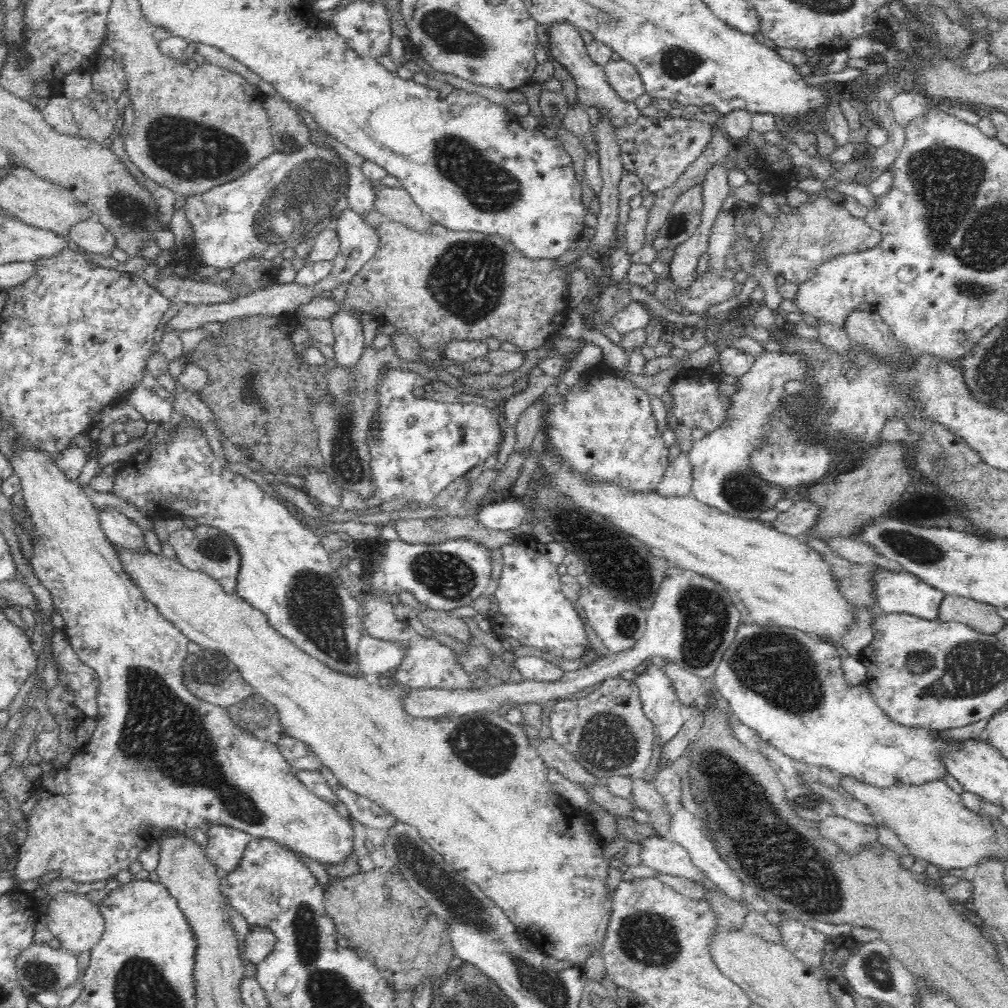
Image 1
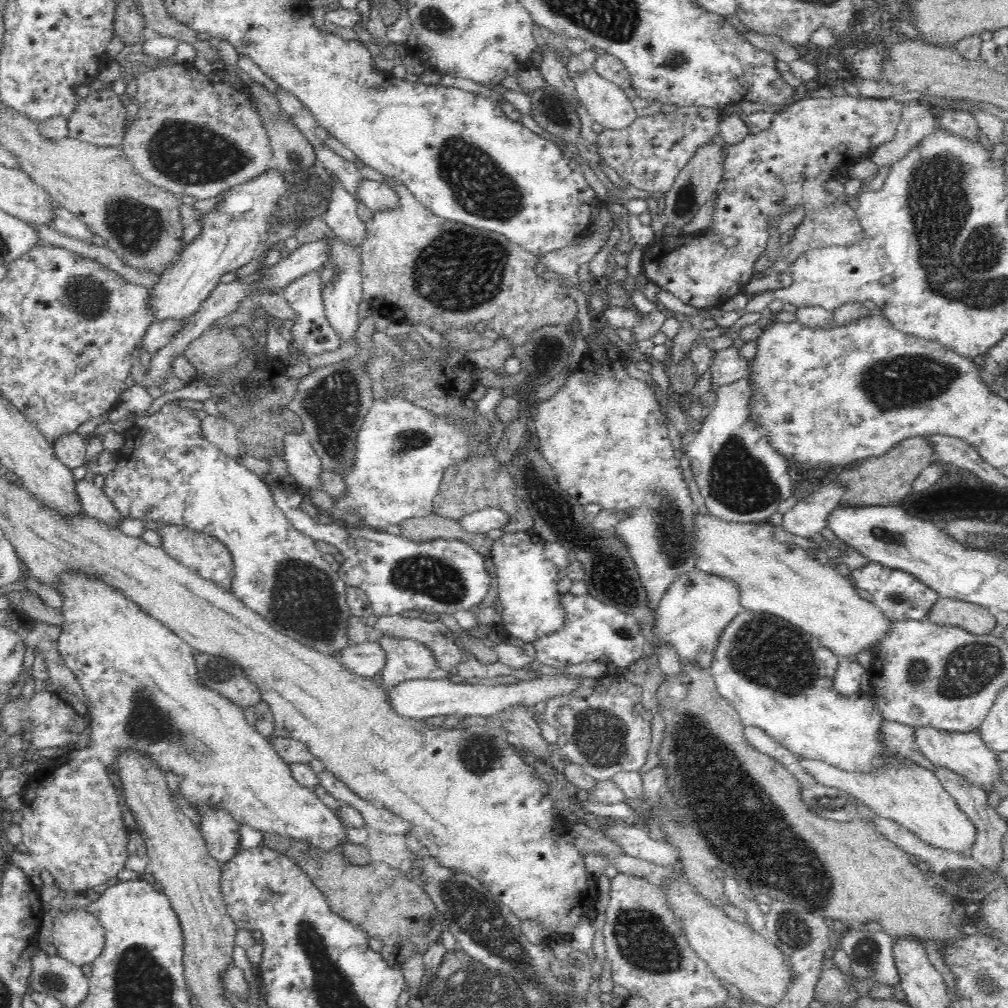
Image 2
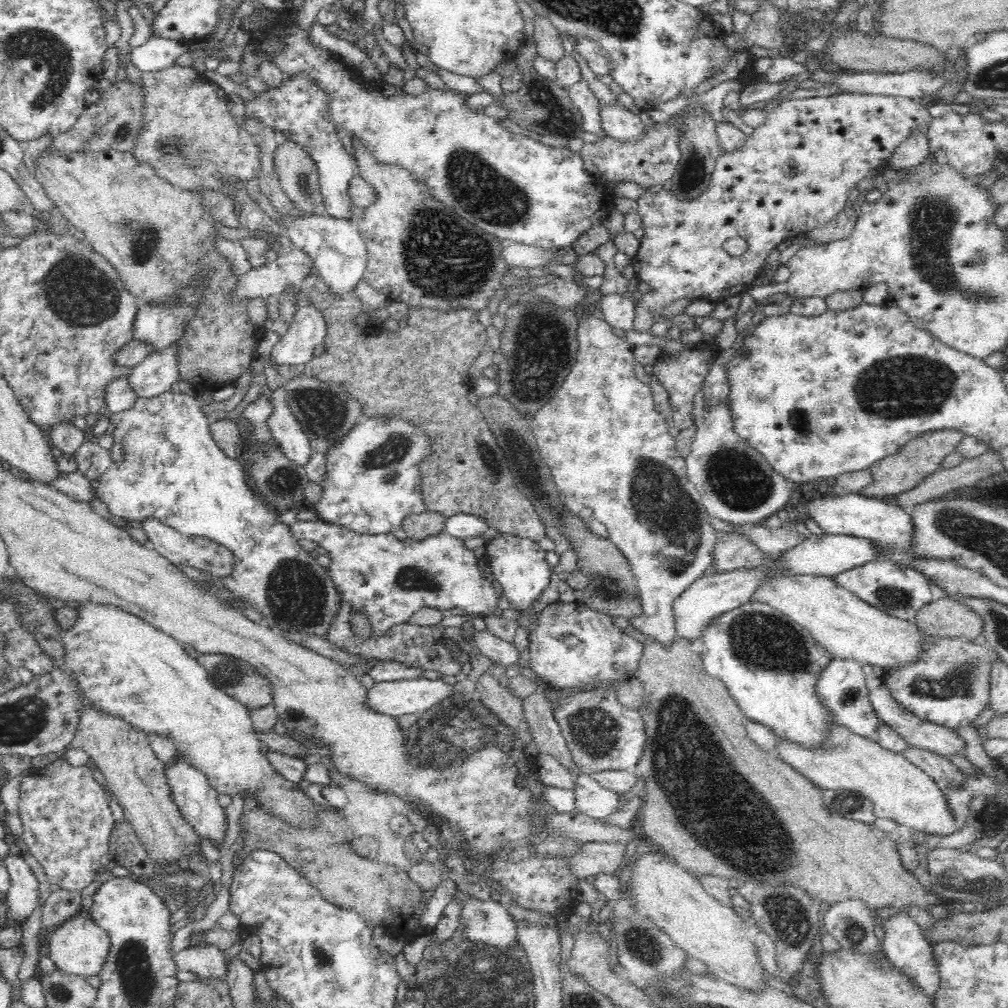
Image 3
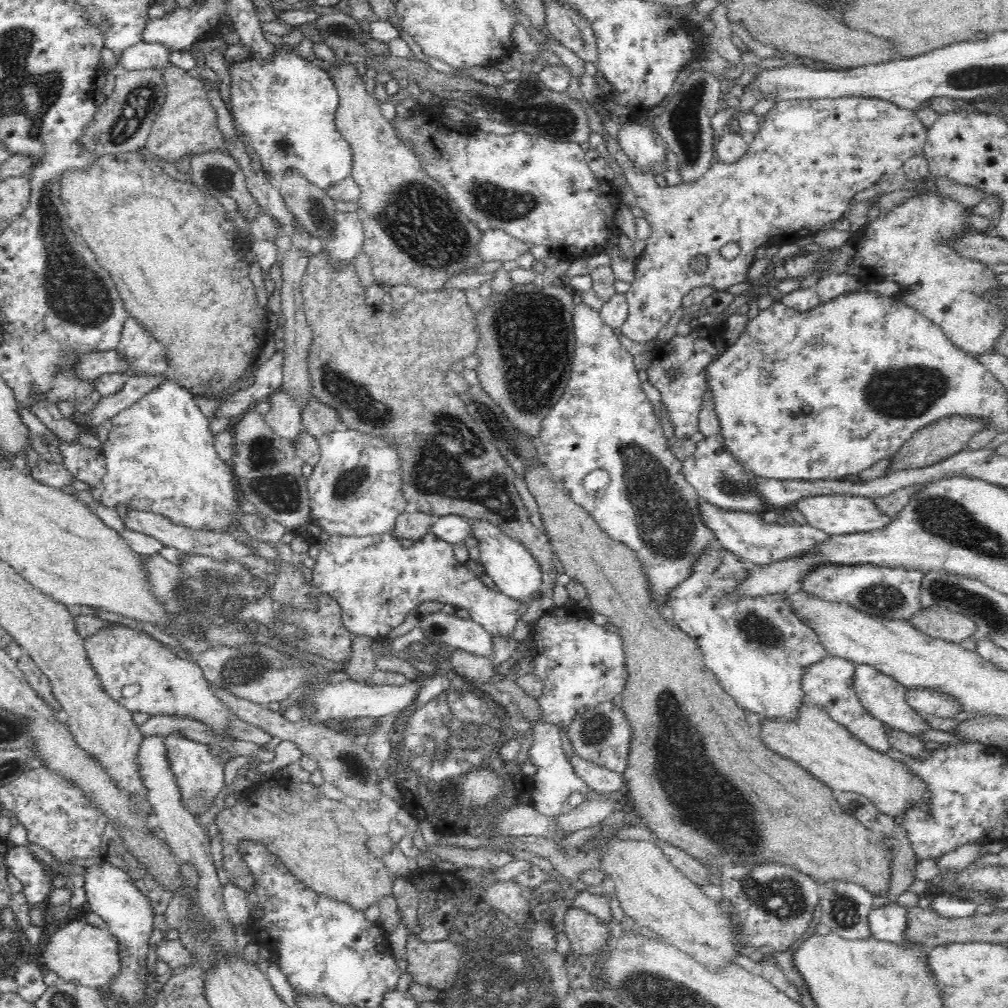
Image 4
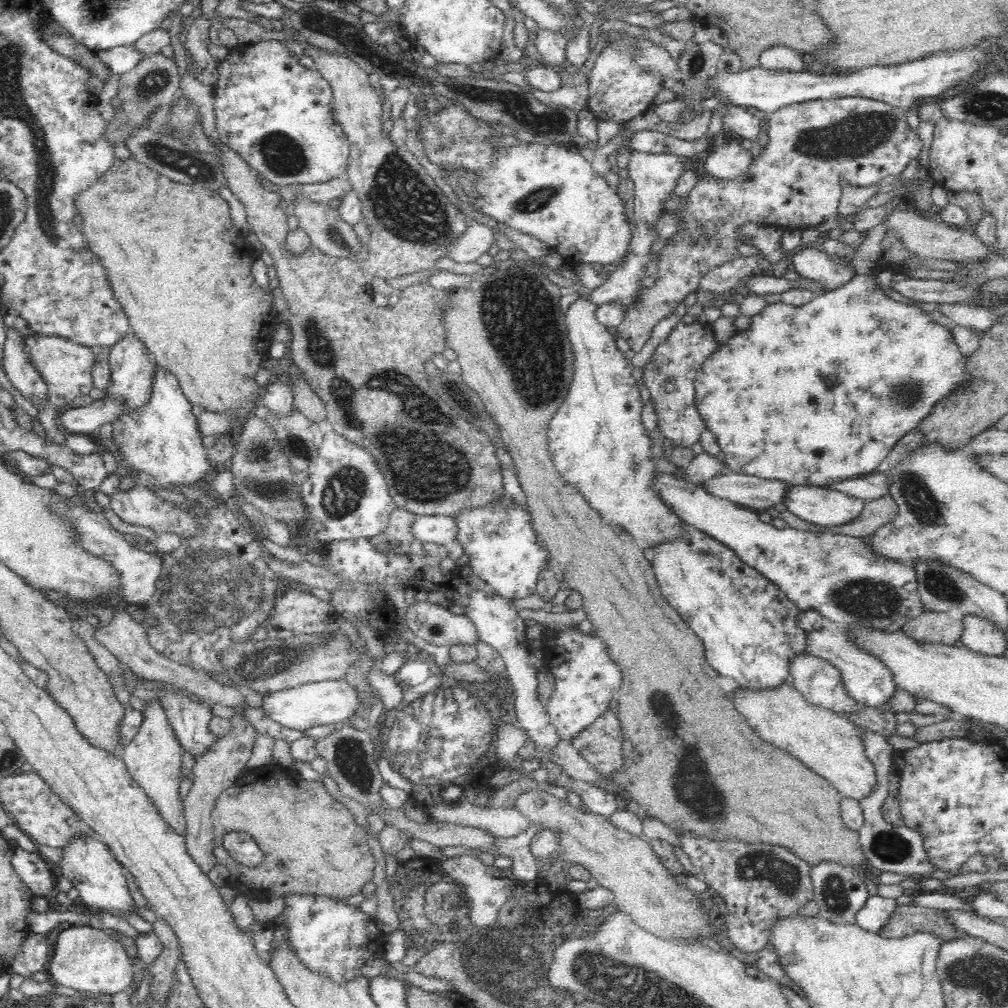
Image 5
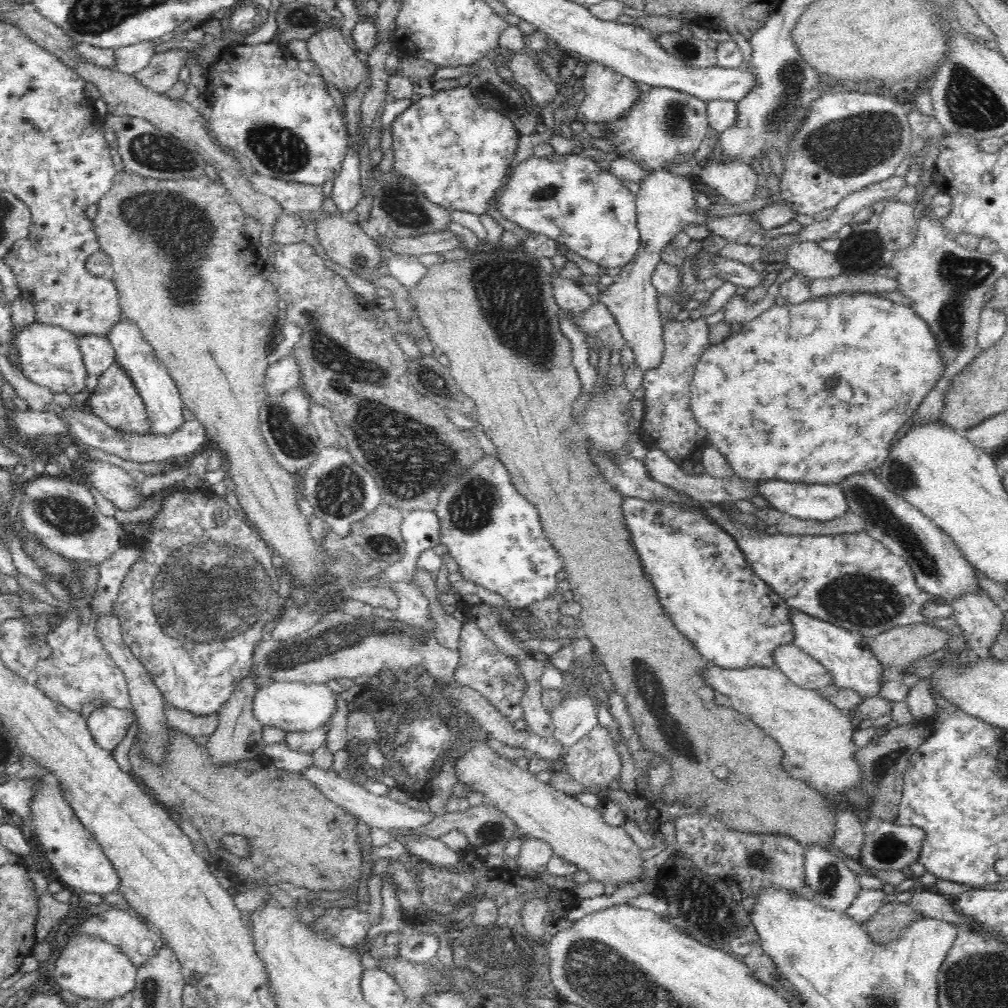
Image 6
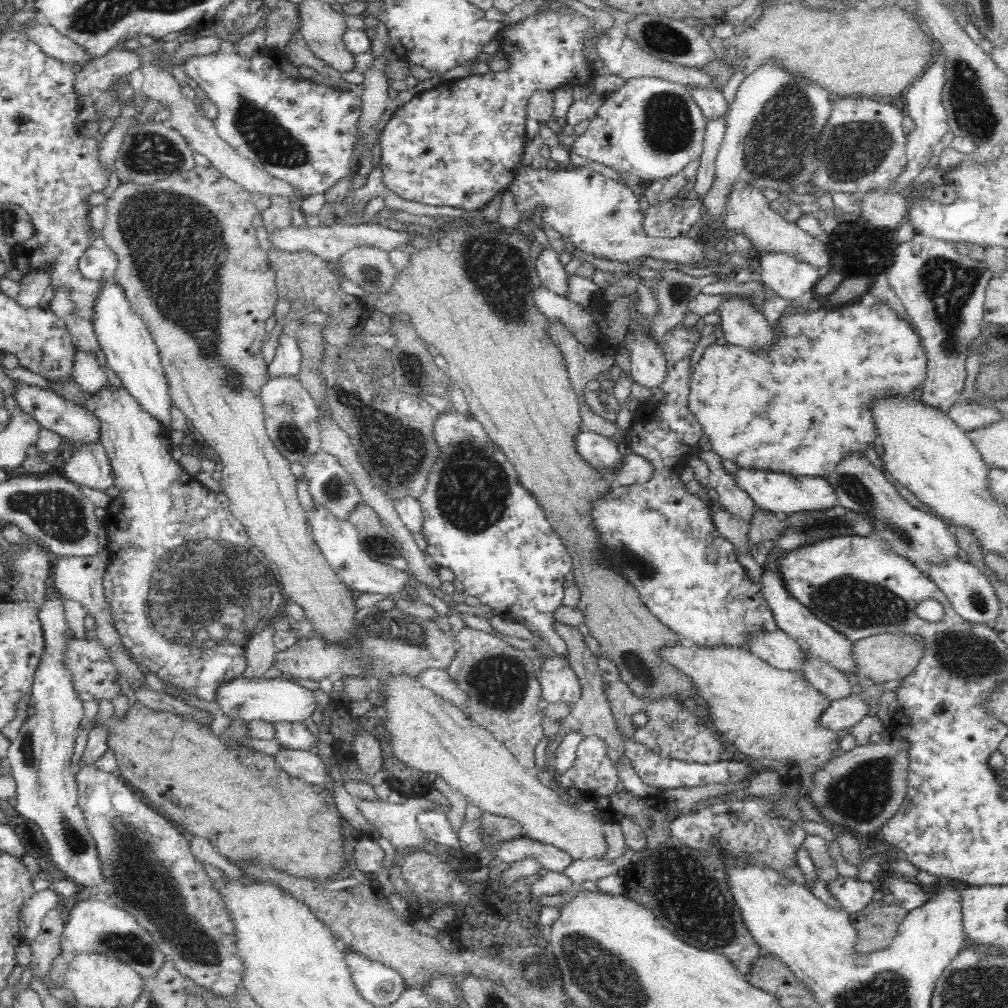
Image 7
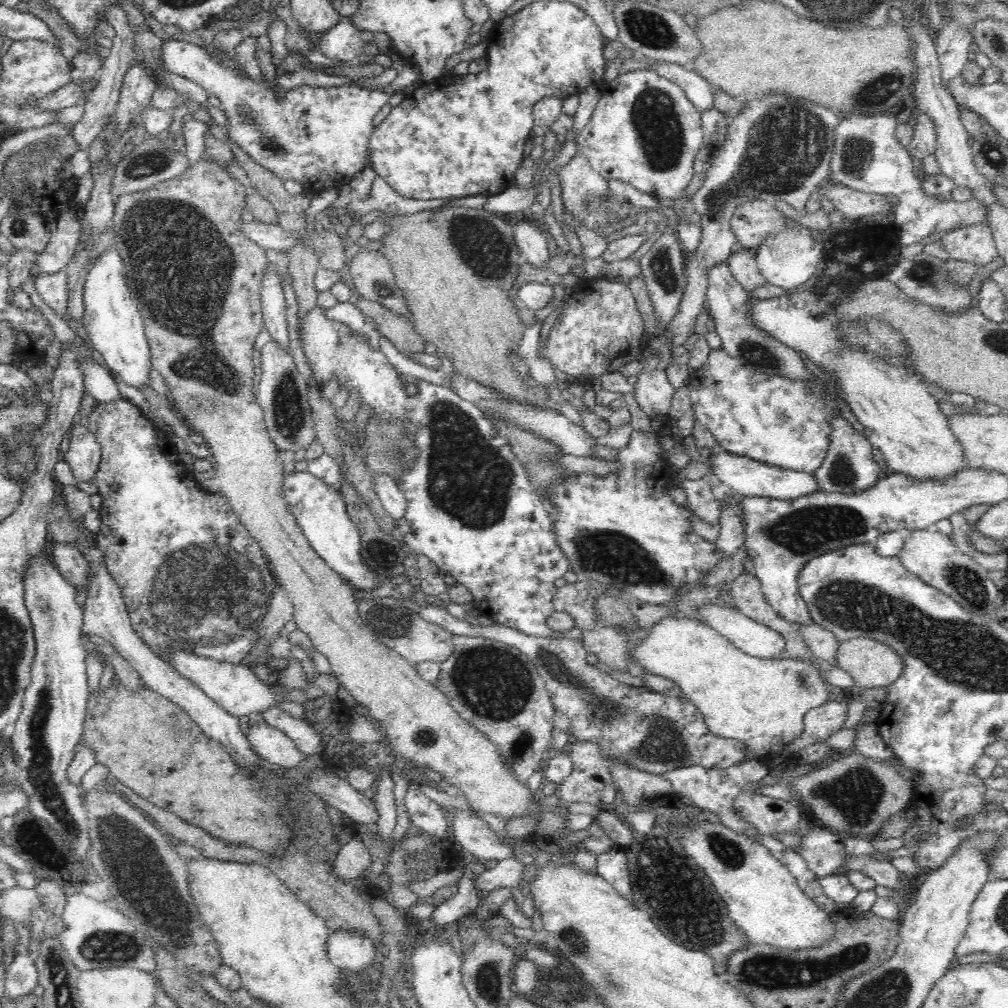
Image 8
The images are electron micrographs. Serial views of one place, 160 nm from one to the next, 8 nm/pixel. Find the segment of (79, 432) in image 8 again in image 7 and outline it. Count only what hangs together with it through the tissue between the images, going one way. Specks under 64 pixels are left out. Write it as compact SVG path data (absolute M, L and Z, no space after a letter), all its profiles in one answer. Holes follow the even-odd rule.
M102 444L80 445L60 472L81 487L108 490L114 486L114 467Z

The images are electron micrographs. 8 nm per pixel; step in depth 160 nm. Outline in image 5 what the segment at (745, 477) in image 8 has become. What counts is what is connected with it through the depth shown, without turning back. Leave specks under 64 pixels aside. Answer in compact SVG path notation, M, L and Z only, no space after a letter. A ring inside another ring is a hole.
M792 485L784 498L784 504L788 511L821 528L844 526L856 520L865 506L863 499L826 486L806 485Z

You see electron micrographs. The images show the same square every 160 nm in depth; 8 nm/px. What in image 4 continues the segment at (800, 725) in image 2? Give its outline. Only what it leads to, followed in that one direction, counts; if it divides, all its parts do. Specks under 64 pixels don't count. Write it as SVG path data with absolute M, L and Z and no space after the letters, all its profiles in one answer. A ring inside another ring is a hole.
M710 548L698 558L690 579L670 592L669 613L674 624L696 641L705 665L741 709L753 712L762 719L777 720L779 723L796 722L801 716L802 706L806 705L802 678L807 668L824 660L829 654L820 644L815 632L784 601L785 593L765 594L754 598L733 594L731 590L746 576L748 570L736 554L726 549Z

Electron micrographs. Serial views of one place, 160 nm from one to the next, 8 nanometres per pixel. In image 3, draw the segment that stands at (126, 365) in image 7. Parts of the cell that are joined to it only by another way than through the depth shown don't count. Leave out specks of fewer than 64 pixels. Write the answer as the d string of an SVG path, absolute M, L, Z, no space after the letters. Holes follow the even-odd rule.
M170 390L153 397L139 397L138 400L136 400L136 404L134 404L130 410L110 415L110 422L115 426L113 433L114 445L110 450L113 463L99 478L99 485L96 488L98 498L106 504L109 508L109 512L114 516L139 521L156 519L184 535L200 535L214 540L218 542L218 544L223 544L226 548L229 548L234 555L234 570L230 576L210 576L211 579L218 581L228 592L231 592L238 599L249 603L263 618L263 622L269 624L272 629L279 628L281 632L298 632L300 635L318 636L326 639L328 632L330 632L330 626L334 622L334 618L336 618L338 613L342 610L342 604L344 603L344 599L342 599L342 595L340 595L339 591L336 589L336 584L332 576L330 576L326 567L318 564L316 558L312 558L309 552L306 552L306 550L300 547L300 539L297 539L292 534L291 525L284 524L284 522L278 520L278 515L281 513L280 510L266 503L266 500L263 500L263 498L258 496L257 492L254 491L252 485L249 483L249 476L246 474L246 469L244 468L243 457L230 459L229 456L218 447L218 444L213 440L211 431L209 430L210 422L204 412L202 412L201 407L202 405L197 395L176 393Z

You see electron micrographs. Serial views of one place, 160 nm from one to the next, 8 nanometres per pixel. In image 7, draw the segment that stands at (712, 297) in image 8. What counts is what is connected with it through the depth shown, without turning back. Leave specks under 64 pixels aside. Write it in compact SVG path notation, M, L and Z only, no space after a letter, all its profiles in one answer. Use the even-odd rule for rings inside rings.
M738 294L730 295L717 312L721 318L724 342L751 350L766 349L774 335L763 312L756 311L750 299Z

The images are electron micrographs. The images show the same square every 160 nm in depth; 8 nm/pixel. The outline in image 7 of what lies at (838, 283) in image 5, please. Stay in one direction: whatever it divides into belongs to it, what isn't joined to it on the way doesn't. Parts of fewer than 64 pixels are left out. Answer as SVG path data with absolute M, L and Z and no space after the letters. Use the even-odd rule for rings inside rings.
M737 180L731 184L728 196L723 226L730 235L733 233L746 234L751 239L753 246L760 252L783 252L821 272L832 266L832 256L830 256L826 244L800 229L796 222L789 223L774 212L770 208L770 202L762 195L762 190L758 187L746 181Z

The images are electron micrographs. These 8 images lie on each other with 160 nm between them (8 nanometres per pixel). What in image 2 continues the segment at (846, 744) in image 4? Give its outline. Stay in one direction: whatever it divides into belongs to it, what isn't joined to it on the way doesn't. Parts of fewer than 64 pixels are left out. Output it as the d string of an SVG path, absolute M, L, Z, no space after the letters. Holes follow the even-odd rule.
M800 757L806 773L816 776L816 782L830 787L832 792L844 792L873 810L876 815L890 818L931 848L968 856L977 842L978 829L968 816L960 811L956 800L945 790L939 776L919 765L894 758L890 768L880 773L859 774L846 772L822 761Z

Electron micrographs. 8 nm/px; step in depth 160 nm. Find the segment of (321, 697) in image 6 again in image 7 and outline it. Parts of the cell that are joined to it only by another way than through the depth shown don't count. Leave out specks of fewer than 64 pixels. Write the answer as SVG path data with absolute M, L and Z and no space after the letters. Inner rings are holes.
M238 676L218 690L218 704L222 712L230 719L244 719L247 723L252 720L261 720L268 724L296 723L303 724L314 716L318 710L318 700L313 690L304 688L292 680L285 680L282 676L271 678L252 678L246 680Z

